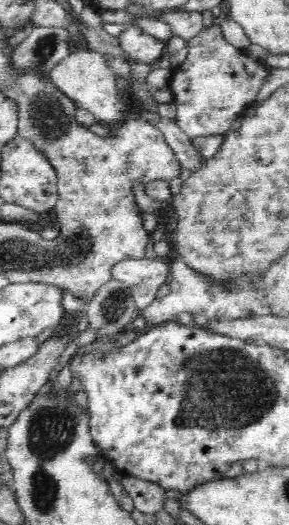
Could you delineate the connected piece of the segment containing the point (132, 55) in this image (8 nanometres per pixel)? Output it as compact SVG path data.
M127 26L126 30L117 39L128 54L127 61L129 63L133 60L150 65L164 55L162 49L165 47L165 41L143 33L134 26Z

